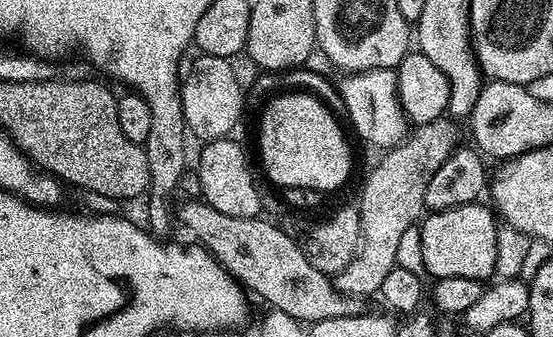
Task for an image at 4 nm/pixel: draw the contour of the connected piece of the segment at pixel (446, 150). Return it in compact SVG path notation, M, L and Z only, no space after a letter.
M445 115L436 118L435 121L418 124L412 128L412 131L400 145L392 147L382 154L384 156L381 161L372 169L370 175L365 179L365 184L361 187L361 203L359 202L361 245L357 248L357 256L335 277L335 286L341 294L366 297L365 295L376 296L380 292L387 273L391 273L391 269L398 266L397 250L400 249L405 234L412 229L413 222L415 222L415 227L426 210L425 194L431 177L460 144L458 127L460 126L456 120Z

